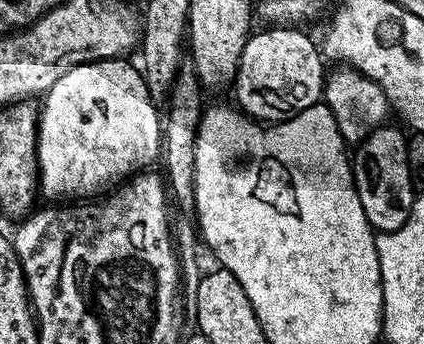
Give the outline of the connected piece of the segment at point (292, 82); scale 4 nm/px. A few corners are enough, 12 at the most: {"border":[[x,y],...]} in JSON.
{"border":[[304,30],[250,34],[237,103],[265,125],[323,99],[326,64]]}

